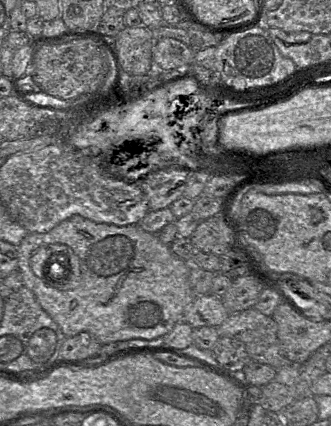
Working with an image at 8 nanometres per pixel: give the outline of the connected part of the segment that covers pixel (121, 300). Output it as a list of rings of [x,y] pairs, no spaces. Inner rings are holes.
[[[80,215],[60,222],[47,233],[30,233],[18,246],[18,270],[22,275],[23,285],[33,292],[42,309],[57,323],[66,337],[73,337],[87,332],[101,344],[109,344],[130,339],[152,340],[163,337],[174,326],[183,321],[185,308],[196,296],[190,286],[191,262],[177,257],[170,245],[162,243],[155,234],[146,232],[138,224],[116,226],[95,223]],[[63,244],[78,256],[80,263],[79,286],[75,289],[62,290],[47,285],[38,278],[30,266],[32,253],[40,246]]]

